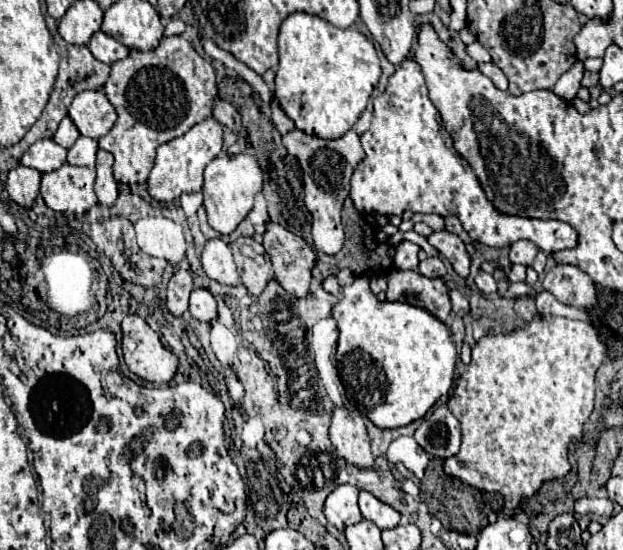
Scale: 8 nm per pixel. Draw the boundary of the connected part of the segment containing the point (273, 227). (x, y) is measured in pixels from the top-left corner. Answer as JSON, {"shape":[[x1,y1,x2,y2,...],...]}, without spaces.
{"shape":[[267,222,263,248,271,256,275,280,293,296,305,298,309,292,311,270,315,266,313,248,297,234,279,224]]}

